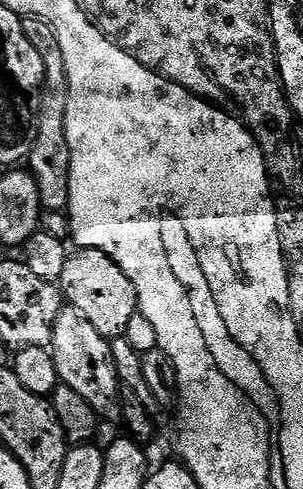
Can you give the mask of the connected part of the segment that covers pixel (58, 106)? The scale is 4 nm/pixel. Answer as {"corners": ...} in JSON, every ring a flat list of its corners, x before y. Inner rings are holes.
{"corners":[[23,18,23,31,29,36,29,44,41,56,45,64,43,81,43,99,39,109,39,123,35,126,35,142,31,145,29,155,29,172,37,180,39,205,43,210,66,211,69,200,69,170,71,152,69,140,65,138,65,108,69,104,69,88,65,72,65,56,61,56,61,44,57,44,57,32,45,20,40,18]]}

